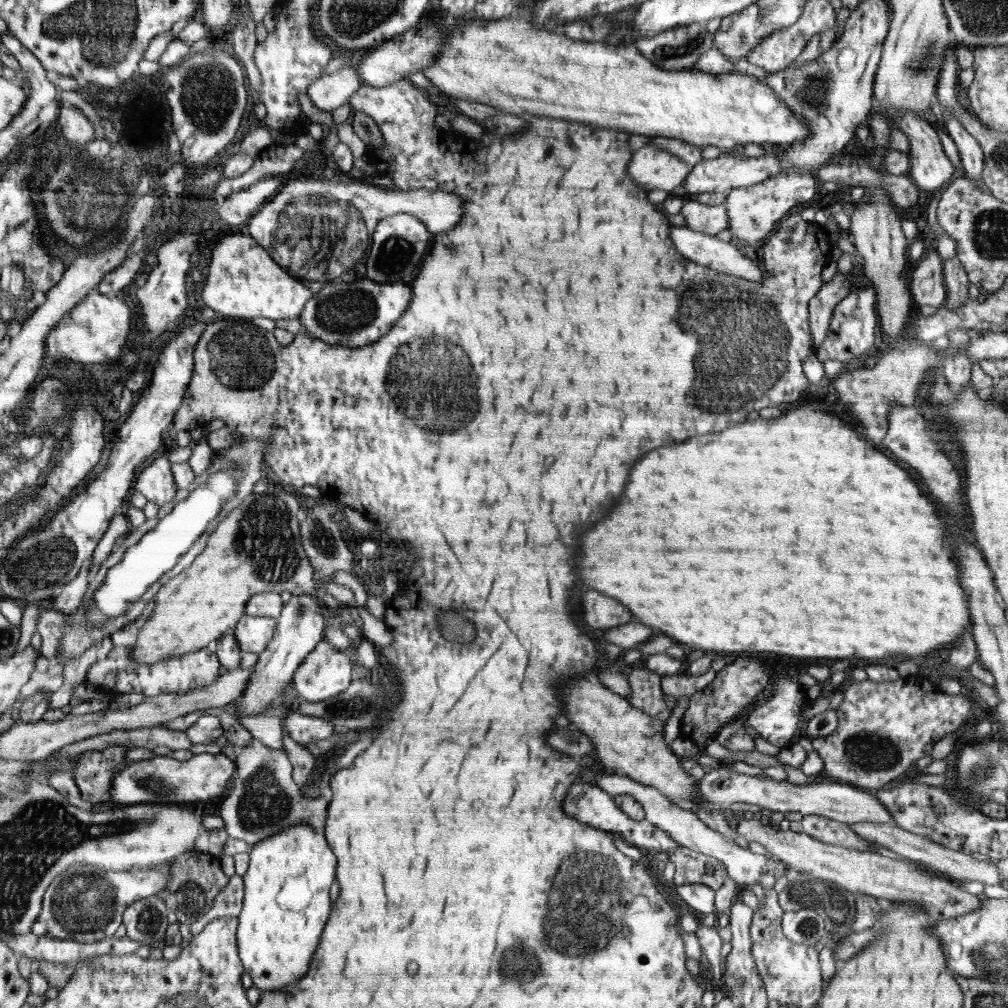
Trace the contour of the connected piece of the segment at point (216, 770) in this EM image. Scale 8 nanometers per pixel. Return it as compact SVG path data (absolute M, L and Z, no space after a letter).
M200 753L184 762L170 755L152 756L128 764L115 775L111 801L122 806L206 802L227 792L235 770L236 763L224 753Z

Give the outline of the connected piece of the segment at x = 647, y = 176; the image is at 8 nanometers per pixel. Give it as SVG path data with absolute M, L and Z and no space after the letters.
M650 144L631 154L627 164L628 175L646 191L663 190L671 194L674 188L684 186L692 166L668 150Z

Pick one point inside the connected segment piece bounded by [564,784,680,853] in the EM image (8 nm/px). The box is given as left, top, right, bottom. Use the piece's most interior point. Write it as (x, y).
(587, 803)

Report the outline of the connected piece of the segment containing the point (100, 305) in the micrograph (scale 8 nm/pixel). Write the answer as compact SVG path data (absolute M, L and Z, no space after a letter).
M93 291L88 294L54 326L45 339L45 356L48 366L68 359L84 364L112 363L120 360L122 350L132 335L132 310L126 300Z

